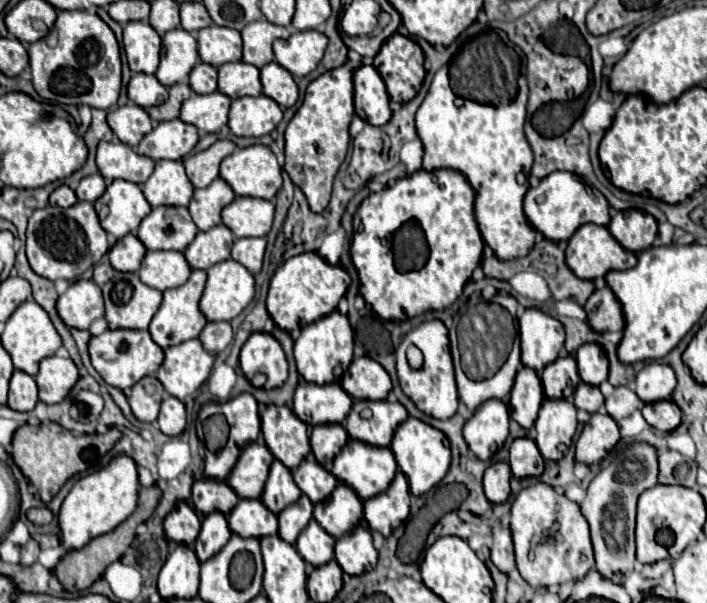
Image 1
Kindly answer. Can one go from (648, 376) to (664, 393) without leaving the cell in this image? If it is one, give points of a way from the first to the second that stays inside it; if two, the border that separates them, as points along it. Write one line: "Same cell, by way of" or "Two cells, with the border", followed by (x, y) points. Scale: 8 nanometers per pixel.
Same cell, by way of (656, 385)

